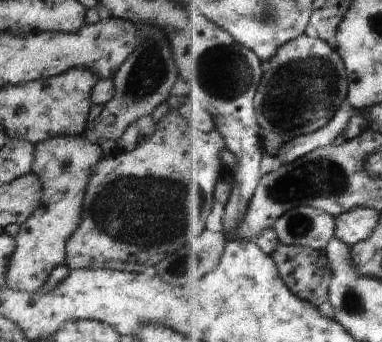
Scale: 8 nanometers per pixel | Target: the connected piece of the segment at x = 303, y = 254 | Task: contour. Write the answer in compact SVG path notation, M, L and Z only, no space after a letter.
M281 243L272 256L278 264L281 276L288 284L288 287L298 297L311 301L315 306L321 308L326 317L335 319L337 313L330 297L331 283L335 276L335 271L326 251Z

